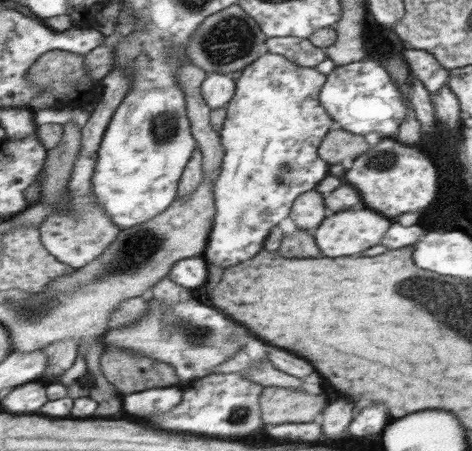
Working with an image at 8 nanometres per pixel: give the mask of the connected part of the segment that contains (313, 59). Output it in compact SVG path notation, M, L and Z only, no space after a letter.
M296 36L270 37L266 44L268 50L273 54L284 56L293 64L303 68L313 68L326 58L320 48L313 46L305 38L297 38Z

